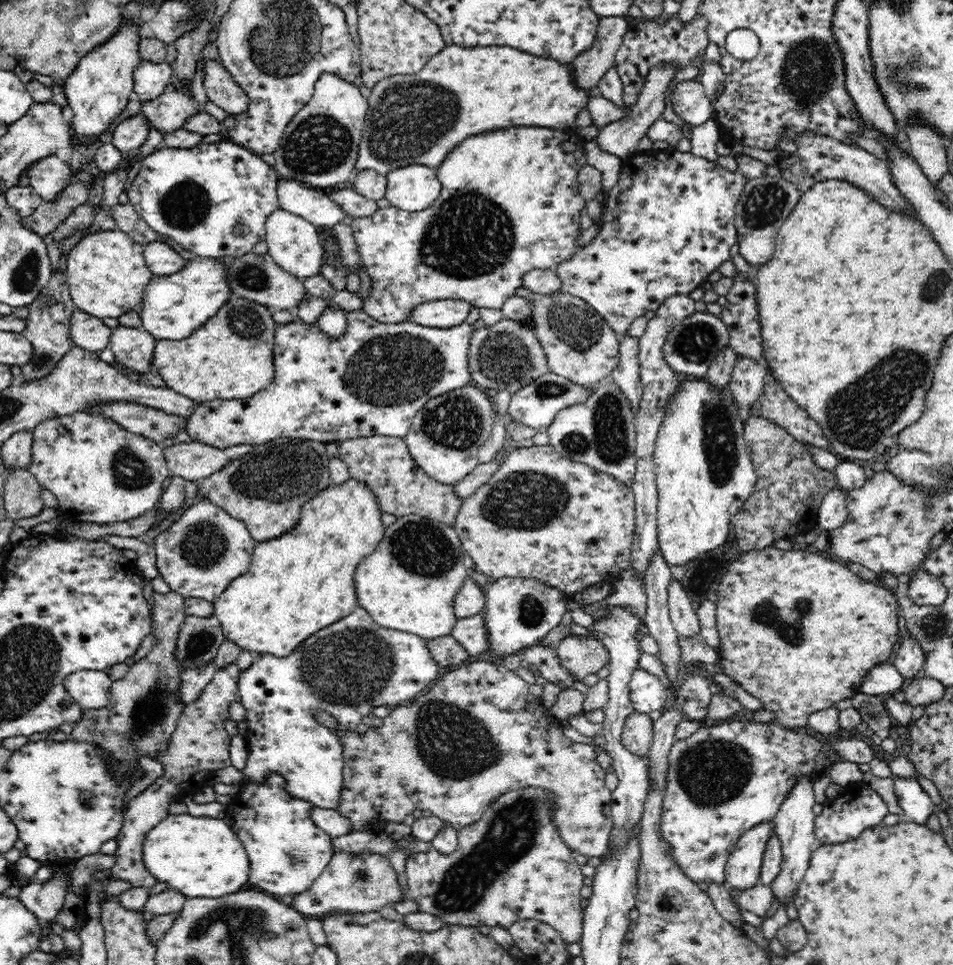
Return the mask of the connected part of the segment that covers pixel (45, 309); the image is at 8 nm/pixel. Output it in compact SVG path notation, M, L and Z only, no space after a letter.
M59 269L53 271L48 284L28 308L30 315L26 318L26 328L22 334L32 343L34 352L32 352L32 360L21 368L20 377L20 380L27 384L36 380L44 380L58 366L64 354L76 346L70 336L71 315L74 314L76 308L69 294L66 274Z

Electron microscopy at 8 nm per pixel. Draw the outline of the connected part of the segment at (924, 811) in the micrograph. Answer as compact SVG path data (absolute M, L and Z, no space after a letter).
M892 778L895 780L895 795L898 804L904 810L904 814L908 816L909 820L925 824L929 816L937 810L928 793L922 789L916 779Z

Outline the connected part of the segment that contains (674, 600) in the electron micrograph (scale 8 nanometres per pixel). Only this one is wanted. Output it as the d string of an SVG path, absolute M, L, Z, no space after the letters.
M671 580L668 585L668 610L673 627L679 635L688 638L698 636L700 625L691 599L678 580Z

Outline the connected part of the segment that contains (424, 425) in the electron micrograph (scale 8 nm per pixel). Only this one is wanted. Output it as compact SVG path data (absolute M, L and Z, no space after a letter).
M468 384L428 400L403 439L416 464L428 476L442 484L456 484L480 464L478 448L488 440L495 420L487 392Z

